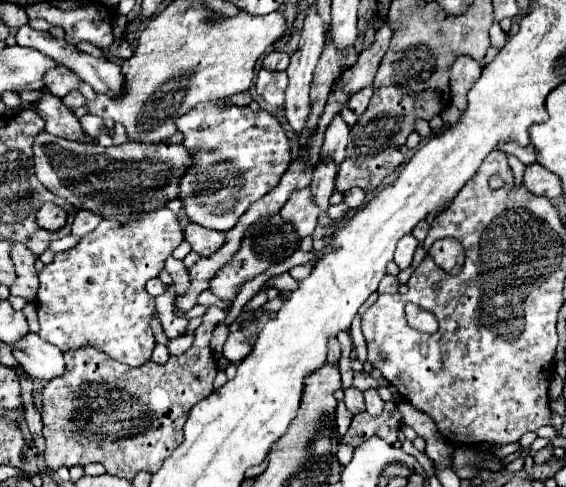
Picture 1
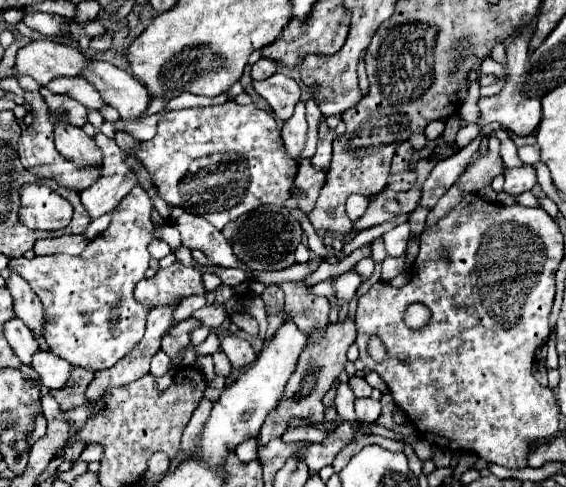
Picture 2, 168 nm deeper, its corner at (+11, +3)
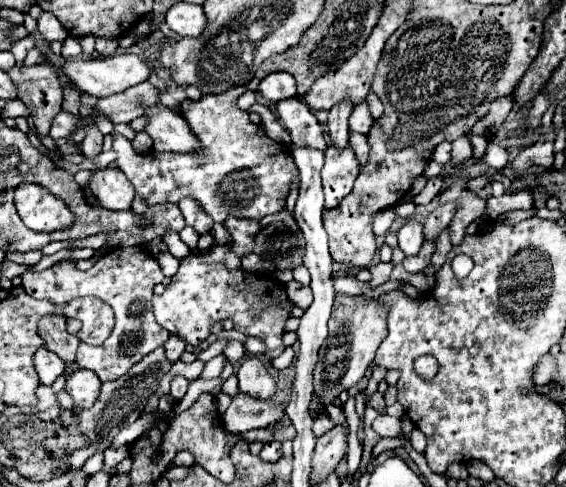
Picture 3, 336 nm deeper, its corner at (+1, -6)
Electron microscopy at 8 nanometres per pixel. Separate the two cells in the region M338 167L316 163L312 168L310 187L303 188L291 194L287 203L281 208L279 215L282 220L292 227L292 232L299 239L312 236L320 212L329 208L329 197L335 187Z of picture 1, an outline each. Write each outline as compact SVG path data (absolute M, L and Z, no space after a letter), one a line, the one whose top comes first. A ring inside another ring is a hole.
M331 161L313 164L310 191L312 201L320 212L329 208L329 197L334 191L337 171L338 167L332 165Z
M310 187L303 188L291 194L287 203L281 208L279 215L292 227L292 232L299 239L312 236L319 217L320 210L312 201Z

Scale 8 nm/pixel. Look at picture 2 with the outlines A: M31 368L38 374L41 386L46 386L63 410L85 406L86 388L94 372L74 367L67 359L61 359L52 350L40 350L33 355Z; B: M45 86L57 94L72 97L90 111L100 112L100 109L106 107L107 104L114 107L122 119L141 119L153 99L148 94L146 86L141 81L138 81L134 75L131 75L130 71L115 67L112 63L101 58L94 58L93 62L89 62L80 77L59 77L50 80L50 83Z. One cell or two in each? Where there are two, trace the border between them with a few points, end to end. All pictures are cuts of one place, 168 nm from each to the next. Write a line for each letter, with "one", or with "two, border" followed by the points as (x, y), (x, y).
A: two, border (74, 367), (70, 371), (70, 377), (65, 387), (49, 390)
B: two, border (80, 76), (85, 78), (99, 92), (101, 98), (106, 103)

